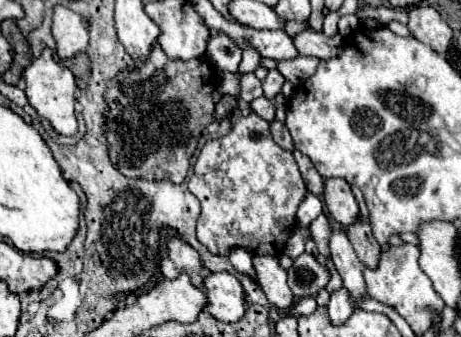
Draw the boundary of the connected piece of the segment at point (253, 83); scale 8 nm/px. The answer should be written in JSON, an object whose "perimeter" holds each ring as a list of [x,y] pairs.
{"perimeter":[[[253,73],[243,75],[243,77],[241,77],[241,99],[243,99],[245,103],[249,103],[249,101],[253,101],[255,97],[261,97],[261,95],[263,95],[261,81],[259,81]]]}

